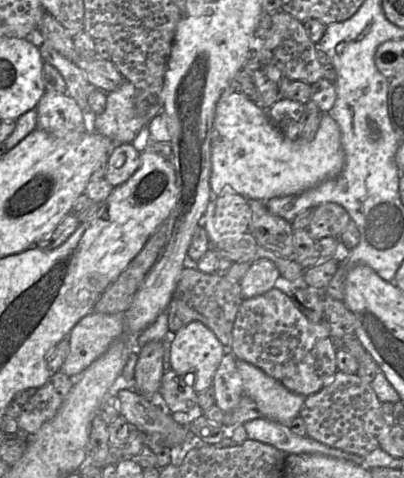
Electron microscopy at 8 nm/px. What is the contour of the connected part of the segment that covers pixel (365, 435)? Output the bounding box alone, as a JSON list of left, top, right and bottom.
[299,370,388,458]

